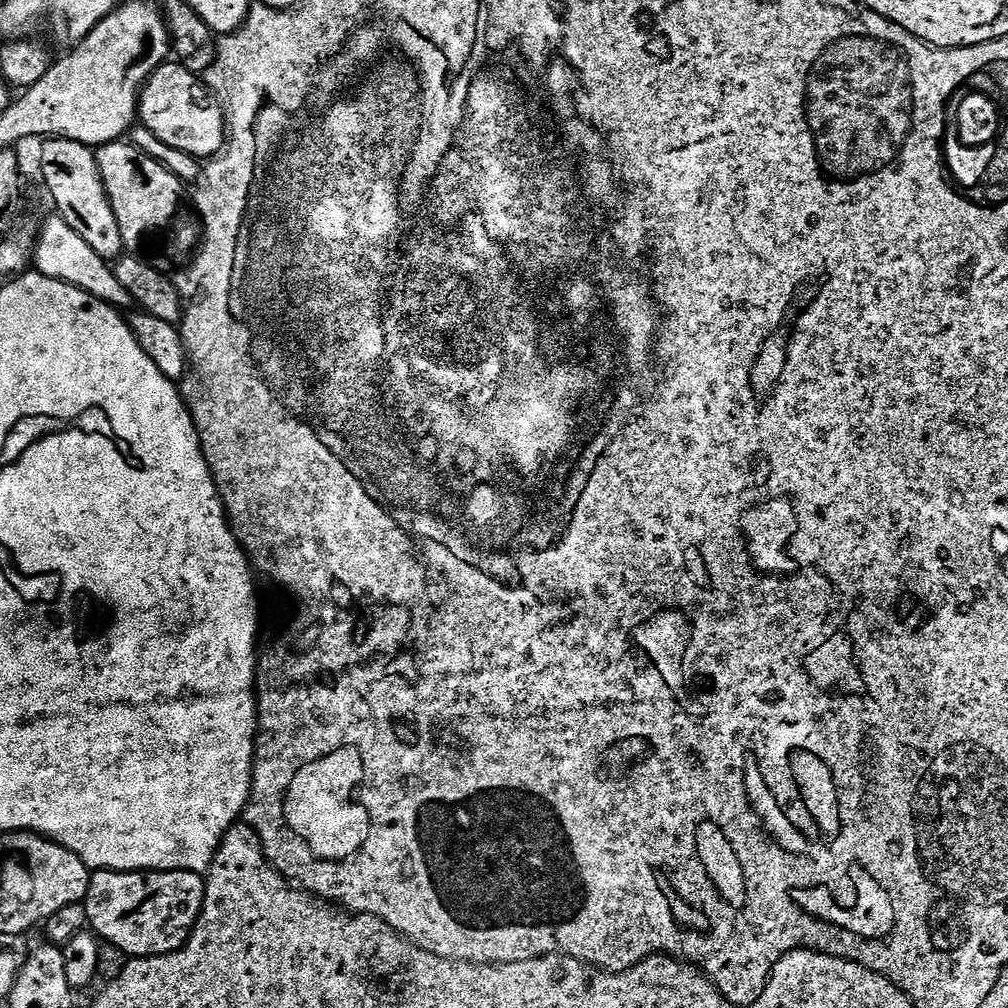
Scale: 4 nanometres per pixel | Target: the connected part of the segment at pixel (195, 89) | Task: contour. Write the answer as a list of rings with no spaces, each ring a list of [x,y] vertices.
[[[165,62],[152,73],[148,83],[140,94],[138,120],[145,124],[155,139],[166,142],[166,146],[174,146],[174,150],[182,150],[197,158],[215,158],[223,153],[226,147],[226,113],[219,100],[209,95],[208,85],[197,73],[185,68],[179,62]]]

